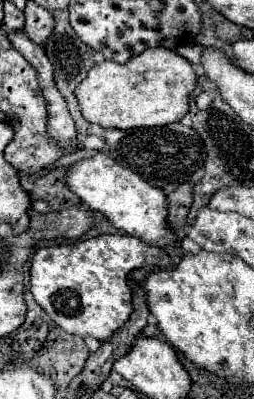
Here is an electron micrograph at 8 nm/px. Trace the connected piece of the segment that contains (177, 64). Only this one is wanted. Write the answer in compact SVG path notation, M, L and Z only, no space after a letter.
M156 47L134 55L126 63L102 61L90 69L86 79L76 87L80 111L88 123L96 123L104 129L136 129L136 127L160 127L180 121L188 113L188 97L194 89L194 67L178 53Z

